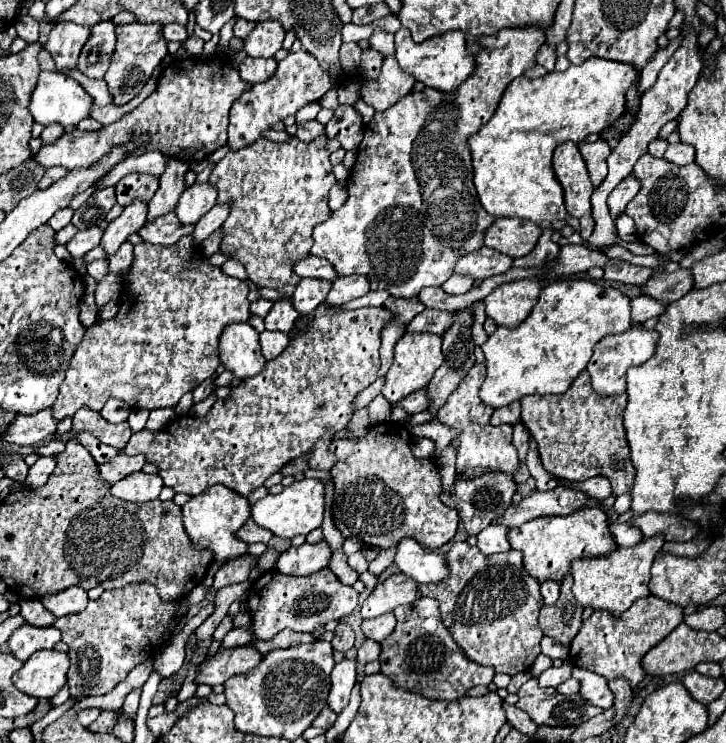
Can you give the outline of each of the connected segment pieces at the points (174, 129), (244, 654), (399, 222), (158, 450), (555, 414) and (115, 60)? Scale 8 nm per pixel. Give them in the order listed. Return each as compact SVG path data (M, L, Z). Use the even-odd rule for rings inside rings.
M213 54L205 60L173 58L163 70L155 92L145 98L133 112L125 114L113 124L103 126L97 132L81 132L77 128L65 130L65 134L57 142L41 146L35 160L43 168L91 168L101 162L111 152L111 148L133 142L137 136L143 134L147 134L149 140L143 146L131 150L131 154L127 156L141 156L145 152L157 150L167 158L185 160L189 166L205 160L209 154L227 144L229 110L233 102L239 100L239 96L251 88L251 84L239 76L239 70L229 62L227 56L229 54Z
M239 646L235 650L219 650L205 666L201 668L199 676L195 678L197 684L225 684L229 678L239 674L249 674L251 668L257 668L257 664L263 660L263 656L253 646Z
M535 28L499 30L497 34L481 40L483 52L475 56L475 70L459 84L457 90L439 92L435 88L425 88L423 92L407 94L385 112L375 112L369 124L365 124L365 134L357 148L357 164L347 180L349 198L341 210L333 212L327 222L321 222L313 230L315 244L311 252L327 258L339 276L363 274L371 282L371 290L389 290L389 294L397 298L417 296L425 286L441 286L451 276L459 256L483 246L483 232L495 220L477 200L471 148L467 140L481 124L489 122L505 86L527 68L535 66L535 54L543 42L545 32ZM397 206L413 208L417 212L387 212Z
M325 302L319 304L309 324L295 330L283 356L267 362L267 368L259 372L259 376L247 378L231 388L229 398L217 400L203 418L179 416L167 426L167 430L157 432L157 436L151 436L149 430L135 432L125 446L125 454L143 454L149 462L161 468L159 476L165 486L189 496L197 496L215 484L223 484L241 496L249 496L255 488L263 486L273 472L279 472L289 460L301 454L310 453L309 468L331 470L335 464L335 456L329 450L333 436L347 426L353 414L353 398L377 378L381 332L393 318L395 312L385 306L343 310Z
M581 372L565 394L523 396L521 422L535 438L543 468L557 480L587 480L593 476L609 478L613 494L621 496L631 490L635 470L631 468L629 448L623 428L623 408L627 394L623 396L595 396L589 374Z
M141 22L115 26L117 46L111 54L111 66L105 74L105 82L107 82L109 92L113 94L113 100L117 106L123 106L129 100L133 100L147 84L155 66L165 58L167 42L159 38L159 28L161 28L161 24L141 24Z

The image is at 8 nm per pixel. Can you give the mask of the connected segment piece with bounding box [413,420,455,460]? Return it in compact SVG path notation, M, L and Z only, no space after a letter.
M439 420L421 424L421 426L415 426L415 428L413 428L413 434L415 434L415 436L427 436L427 438L435 440L435 454L433 454L433 456L435 456L437 460L441 458L441 452L449 446L449 440L455 438L455 432L451 432L451 428L447 428L447 426L441 424Z

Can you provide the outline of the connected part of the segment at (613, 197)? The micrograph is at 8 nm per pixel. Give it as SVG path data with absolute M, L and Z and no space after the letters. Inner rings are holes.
M627 176L625 180L619 182L619 186L609 194L609 200L607 200L613 220L617 220L623 214L623 208L633 200L637 192L639 192L639 182L635 180L635 176Z

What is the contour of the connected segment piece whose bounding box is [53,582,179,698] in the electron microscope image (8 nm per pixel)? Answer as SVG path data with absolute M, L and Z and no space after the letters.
M137 582L119 590L105 590L97 600L91 600L83 612L59 616L53 626L61 630L63 642L69 646L69 690L73 698L99 696L111 692L133 666L153 656L159 648L159 636L165 630L175 630L179 602L163 602L153 584Z

